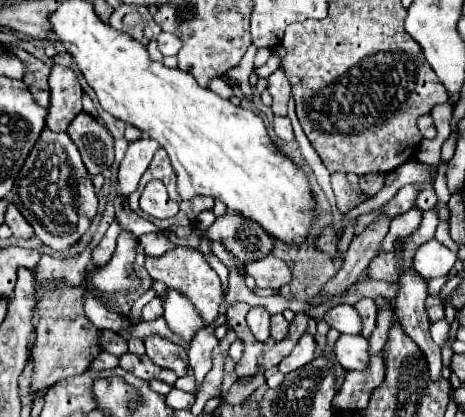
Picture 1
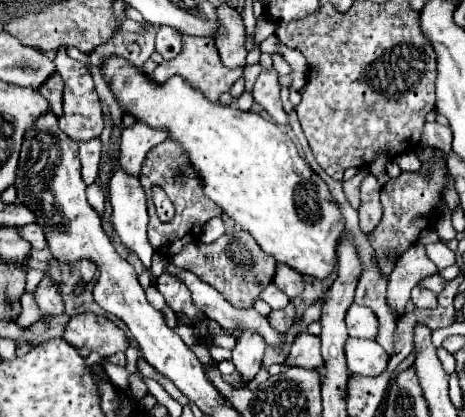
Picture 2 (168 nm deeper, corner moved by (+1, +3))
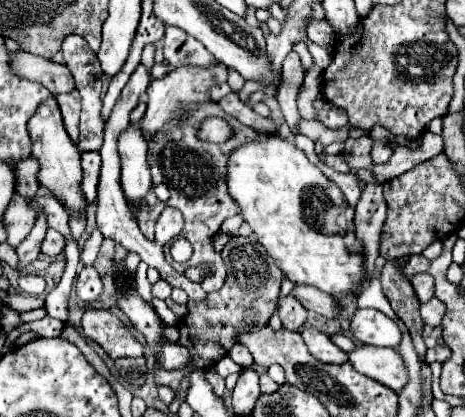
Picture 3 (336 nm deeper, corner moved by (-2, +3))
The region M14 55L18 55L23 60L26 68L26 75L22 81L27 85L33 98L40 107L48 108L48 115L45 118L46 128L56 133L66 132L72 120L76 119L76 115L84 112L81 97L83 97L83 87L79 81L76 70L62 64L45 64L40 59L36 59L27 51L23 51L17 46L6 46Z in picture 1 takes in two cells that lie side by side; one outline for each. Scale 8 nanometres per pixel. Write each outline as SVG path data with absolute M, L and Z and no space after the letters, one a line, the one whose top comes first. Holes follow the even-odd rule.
M6 46L6 49L10 50L14 55L18 55L19 59L23 60L26 68L26 75L22 81L27 85L33 98L40 107L50 107L50 88L48 85L48 77L51 73L52 66L45 64L40 59L36 59L33 55L30 55L27 51L23 51L17 46Z
M52 64L48 77L50 107L45 118L46 128L56 133L66 132L76 115L84 112L81 97L83 87L76 70L62 64Z

